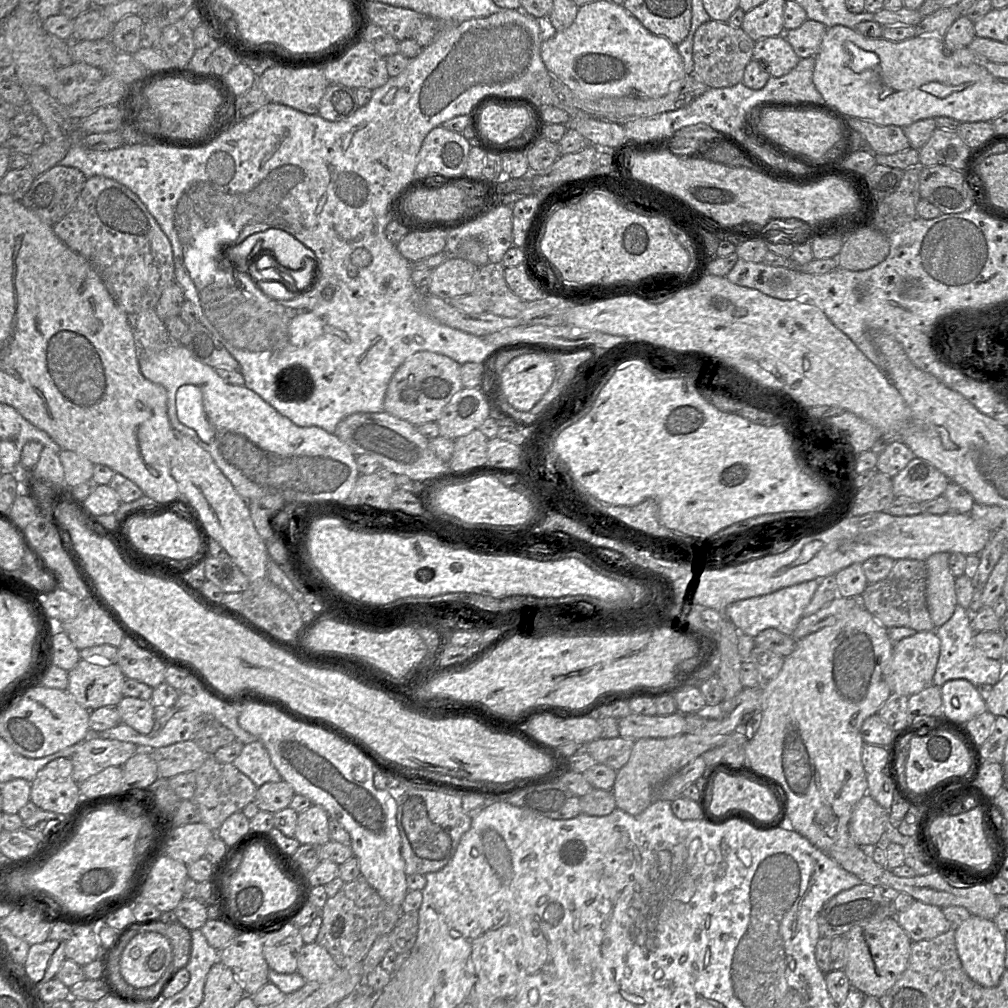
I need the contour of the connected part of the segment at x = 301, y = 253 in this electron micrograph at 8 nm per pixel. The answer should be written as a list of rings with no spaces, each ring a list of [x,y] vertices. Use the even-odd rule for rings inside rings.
[[[268,229],[259,234],[258,242],[261,242],[262,250],[271,251],[272,257],[279,264],[278,275],[282,275],[285,278],[285,274],[290,273],[295,277],[296,274],[300,274],[306,270],[305,259],[313,259],[315,266],[315,258],[313,251],[307,248],[304,244],[298,241],[294,236],[284,230]]]

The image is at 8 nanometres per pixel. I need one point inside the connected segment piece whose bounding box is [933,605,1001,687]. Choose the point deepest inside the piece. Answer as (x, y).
(959, 658)

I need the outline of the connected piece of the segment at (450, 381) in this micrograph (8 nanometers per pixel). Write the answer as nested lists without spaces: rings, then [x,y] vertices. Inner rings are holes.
[[[420,351],[408,357],[391,377],[385,397],[384,411],[414,426],[436,422],[452,397],[462,390],[461,364],[451,358]]]

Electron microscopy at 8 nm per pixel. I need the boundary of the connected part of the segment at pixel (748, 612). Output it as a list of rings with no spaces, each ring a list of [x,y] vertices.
[[[809,580],[793,586],[779,589],[773,593],[739,600],[726,607],[726,614],[739,631],[738,650],[741,657],[748,659],[754,648],[754,638],[763,630],[774,628],[791,636],[796,629],[803,611],[810,603],[820,580]]]

